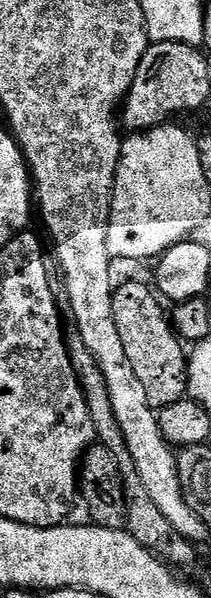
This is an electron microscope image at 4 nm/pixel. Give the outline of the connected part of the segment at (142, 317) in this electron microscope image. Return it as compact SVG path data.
M124 282L113 289L114 324L118 324L118 334L126 347L126 356L130 356L138 378L145 385L150 404L154 408L163 408L188 394L190 354L170 321L169 311L168 314L164 311L165 303L149 283L148 286L144 282Z

